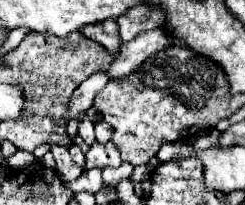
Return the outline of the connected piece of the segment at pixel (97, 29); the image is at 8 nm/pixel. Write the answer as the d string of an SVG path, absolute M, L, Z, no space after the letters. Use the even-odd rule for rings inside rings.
M103 20L103 22L97 22L97 24L87 24L87 26L79 28L79 32L89 40L99 42L111 54L117 54L121 40L119 40L119 34L117 34L117 22L115 20Z

